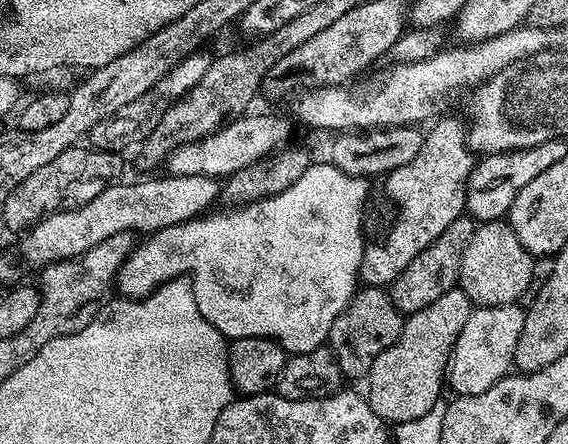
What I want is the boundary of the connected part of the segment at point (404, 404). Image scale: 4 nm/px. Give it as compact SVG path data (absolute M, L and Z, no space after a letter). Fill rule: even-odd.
M457 288L446 292L446 296L438 296L434 304L426 304L426 308L407 315L398 340L390 344L390 348L386 348L386 352L382 352L378 360L374 360L374 364L368 369L366 375L366 381L368 381L366 397L378 417L389 424L418 420L418 416L426 416L426 412L430 412L430 408L434 408L434 404L441 401L440 389L445 389L446 386L448 360L452 356L452 346L458 340L462 328L466 328L466 320L470 320L473 309L474 303L466 296L466 292Z

